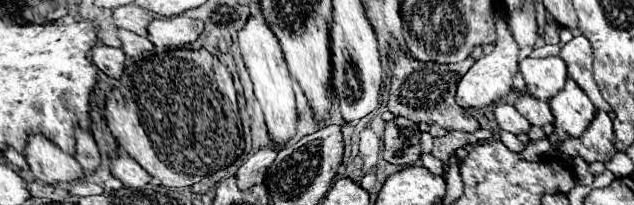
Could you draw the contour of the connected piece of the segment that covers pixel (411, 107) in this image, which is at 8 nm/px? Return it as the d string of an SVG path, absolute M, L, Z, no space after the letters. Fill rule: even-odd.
M398 51L396 63L394 63L394 75L390 83L388 111L392 111L396 117L400 115L416 123L438 125L446 131L468 131L468 133L476 131L480 127L478 121L454 101L458 79L464 77L464 73L472 67L472 63L474 63L474 57L468 57L462 63L454 63L454 65L422 63L414 59L408 51Z

